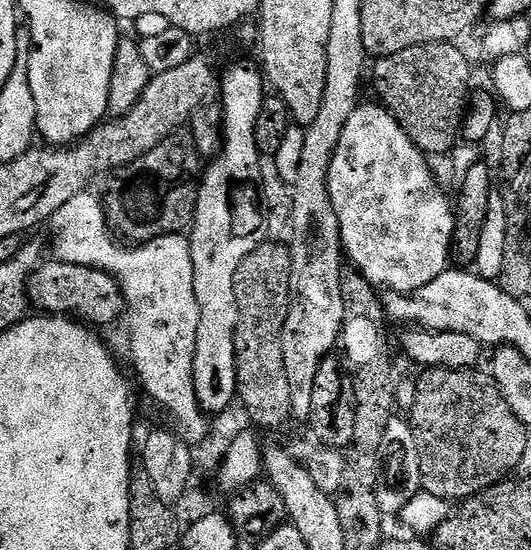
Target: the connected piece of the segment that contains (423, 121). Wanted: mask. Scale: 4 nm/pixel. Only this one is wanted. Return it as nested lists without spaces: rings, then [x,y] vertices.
[[[433,42],[432,44],[420,44],[416,48],[404,48],[404,52],[396,52],[387,58],[377,59],[372,66],[372,74],[374,70],[374,90],[378,93],[377,101],[389,110],[390,115],[397,120],[400,128],[404,128],[404,132],[413,142],[418,145],[419,150],[427,156],[433,154],[446,154],[453,148],[457,142],[460,142],[460,135],[463,133],[463,119],[467,113],[468,95],[471,93],[470,88],[470,62],[457,50],[454,42]]]

